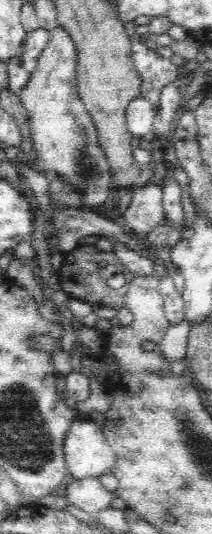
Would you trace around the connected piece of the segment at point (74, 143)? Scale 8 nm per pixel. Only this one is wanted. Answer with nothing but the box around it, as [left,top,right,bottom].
[19,25,113,210]

